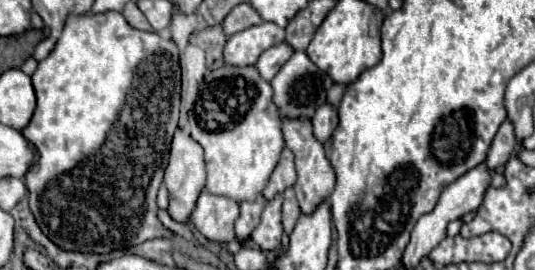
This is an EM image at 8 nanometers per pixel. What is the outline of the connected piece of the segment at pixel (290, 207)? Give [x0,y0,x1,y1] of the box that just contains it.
[283,187,301,233]

